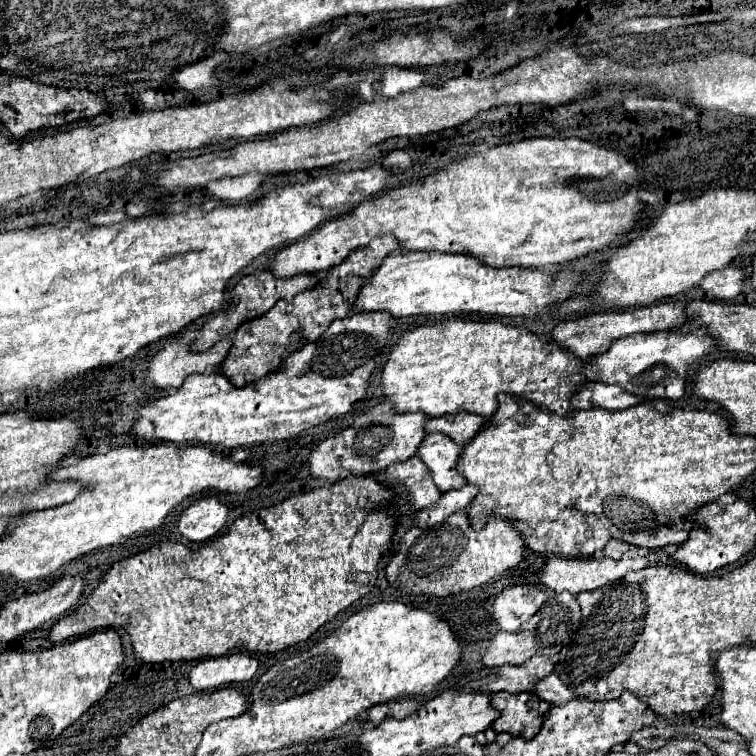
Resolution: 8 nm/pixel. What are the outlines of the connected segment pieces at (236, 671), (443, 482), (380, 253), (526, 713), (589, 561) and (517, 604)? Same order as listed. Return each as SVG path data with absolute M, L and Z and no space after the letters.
M226 654L200 662L190 672L190 684L196 690L216 690L230 684L242 684L254 678L258 660L250 654Z
M428 434L422 442L422 448L418 448L416 452L424 460L424 464L428 464L432 478L442 492L462 488L466 484L466 478L456 470L462 450L464 444L452 442L446 434Z
M380 236L378 240L372 240L368 248L352 252L342 264L338 264L338 268L330 268L328 276L314 290L296 294L292 304L280 300L270 312L248 320L236 330L234 346L230 348L230 354L220 370L234 384L242 384L246 380L256 382L266 374L276 372L292 352L318 340L318 336L322 336L322 332L332 324L334 318L350 316L350 306L354 306L354 298L358 298L364 282L374 274L374 270L382 264L386 256L398 252L400 246L396 236Z
M498 692L492 696L492 704L500 710L500 718L494 720L492 728L526 740L538 734L546 712L552 708L550 702L540 700L532 692Z
M624 554L622 558L550 558L542 566L540 582L554 592L572 592L578 594L582 590L596 590L604 584L610 584L610 572L614 572L614 564L622 564L622 560L642 560L642 556Z
M510 586L494 602L494 620L502 630L518 632L544 604L544 592L536 586Z

